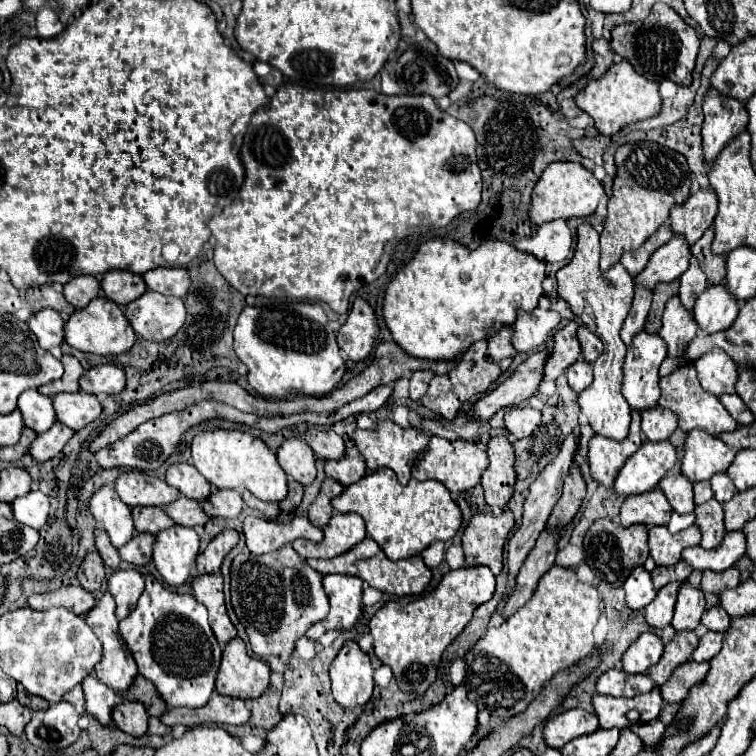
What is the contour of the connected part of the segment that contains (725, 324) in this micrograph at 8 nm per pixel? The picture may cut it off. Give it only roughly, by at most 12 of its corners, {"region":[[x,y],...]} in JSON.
{"region":[[711,285],[693,315],[705,333],[727,331],[739,313],[725,285]]}

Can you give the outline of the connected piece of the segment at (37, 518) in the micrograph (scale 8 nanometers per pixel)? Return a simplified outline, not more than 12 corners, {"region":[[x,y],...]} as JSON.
{"region":[[39,489],[13,501],[19,523],[41,529],[49,517],[49,497]]}

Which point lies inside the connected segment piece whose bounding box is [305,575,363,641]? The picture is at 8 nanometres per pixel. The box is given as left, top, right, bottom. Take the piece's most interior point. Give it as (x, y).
(345, 592)

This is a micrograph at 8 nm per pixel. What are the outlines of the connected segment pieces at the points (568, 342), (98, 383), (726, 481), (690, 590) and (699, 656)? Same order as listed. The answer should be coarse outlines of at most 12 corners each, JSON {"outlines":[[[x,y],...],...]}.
{"outlines":[[[577,321],[553,337],[543,379],[557,379],[581,357]],[[117,365],[91,367],[81,389],[91,395],[117,395],[125,373]],[[713,475],[711,487],[719,503],[735,495],[727,475]],[[681,585],[673,629],[693,631],[705,613],[703,591]],[[707,631],[693,653],[697,663],[721,651],[723,633]]]}

